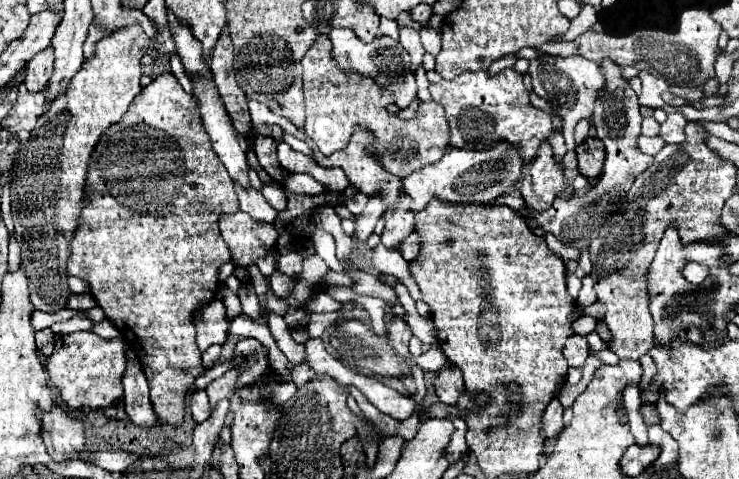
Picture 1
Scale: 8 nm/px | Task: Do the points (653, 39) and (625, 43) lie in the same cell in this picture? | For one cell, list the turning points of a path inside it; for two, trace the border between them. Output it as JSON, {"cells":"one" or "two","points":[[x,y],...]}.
{"cells":"one","points":[[629,41]]}

